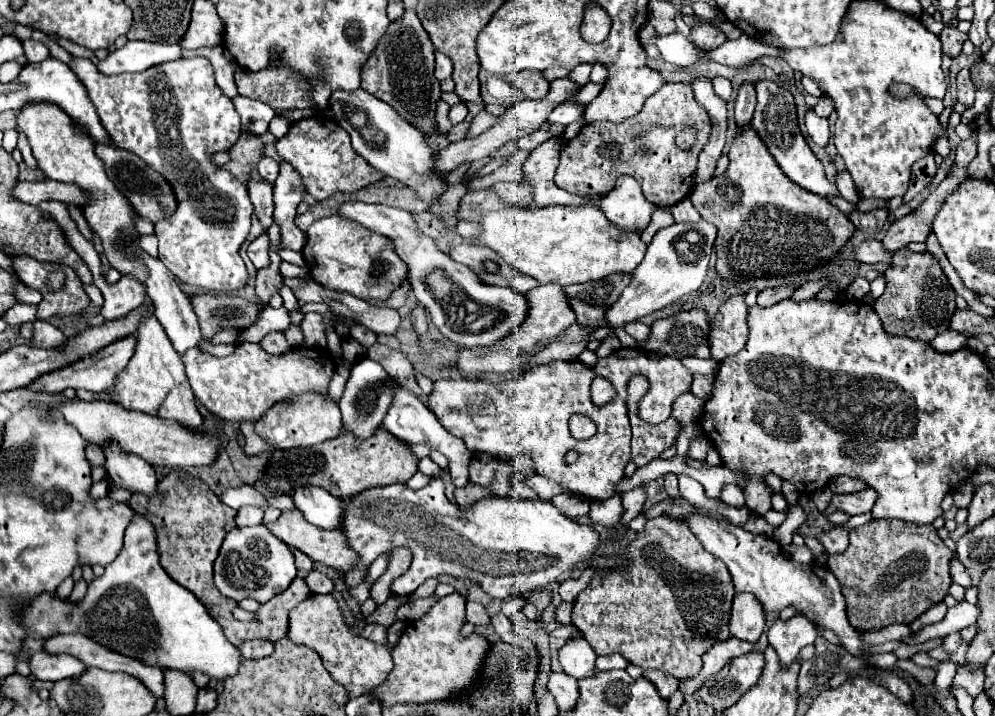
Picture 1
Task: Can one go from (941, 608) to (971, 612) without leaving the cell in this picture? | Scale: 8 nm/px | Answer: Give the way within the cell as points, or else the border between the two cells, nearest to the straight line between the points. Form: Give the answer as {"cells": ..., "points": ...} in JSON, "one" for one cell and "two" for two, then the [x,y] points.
{"cells":"two","points":[[915,632],[919,632],[928,625],[941,622],[947,615],[948,609]]}

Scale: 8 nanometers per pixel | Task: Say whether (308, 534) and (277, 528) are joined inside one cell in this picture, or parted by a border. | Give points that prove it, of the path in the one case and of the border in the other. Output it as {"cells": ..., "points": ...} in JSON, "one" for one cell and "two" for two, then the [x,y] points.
{"cells":"one","points":[[292,539]]}

